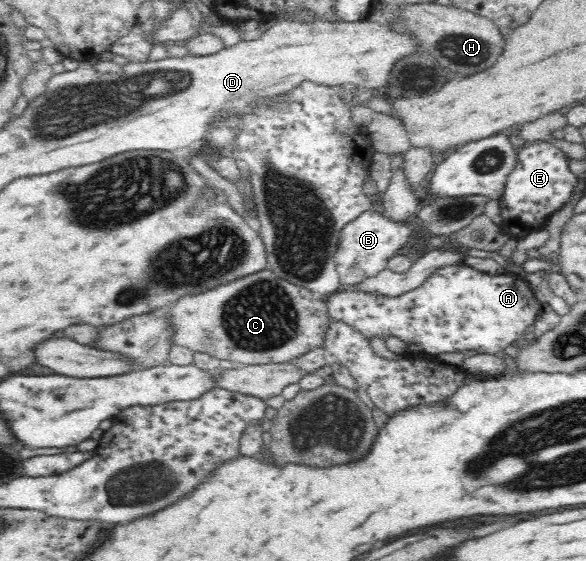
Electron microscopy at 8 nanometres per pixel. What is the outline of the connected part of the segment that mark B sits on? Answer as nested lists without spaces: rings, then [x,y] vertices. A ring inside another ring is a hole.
[[[378,208],[363,211],[356,219],[347,223],[341,229],[339,235],[338,249],[334,255],[336,260],[336,269],[340,274],[340,280],[345,288],[353,288],[357,283],[360,283],[363,279],[378,275],[380,271],[387,267],[387,262],[390,258],[396,255],[396,251],[409,242],[412,232],[409,223],[394,223],[384,219]]]

